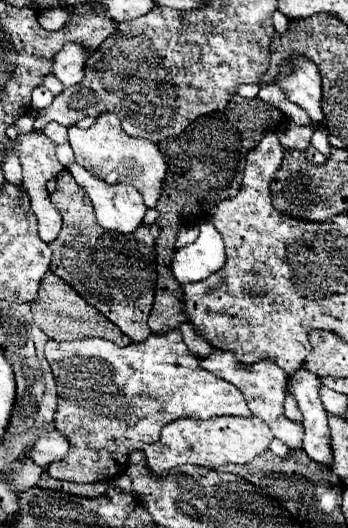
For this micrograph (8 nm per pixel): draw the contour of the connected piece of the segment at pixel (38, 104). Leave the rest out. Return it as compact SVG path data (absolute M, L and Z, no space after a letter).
M36 86L36 90L32 92L32 108L34 110L40 110L40 108L46 108L48 104L52 104L52 100L54 100L54 96L52 96L52 92L46 88L46 86Z

